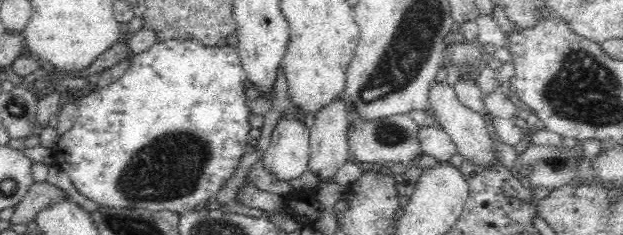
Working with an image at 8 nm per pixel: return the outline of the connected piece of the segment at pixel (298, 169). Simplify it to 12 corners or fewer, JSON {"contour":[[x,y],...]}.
{"contour":[[284,112],[263,155],[277,184],[309,166],[310,128]]}

